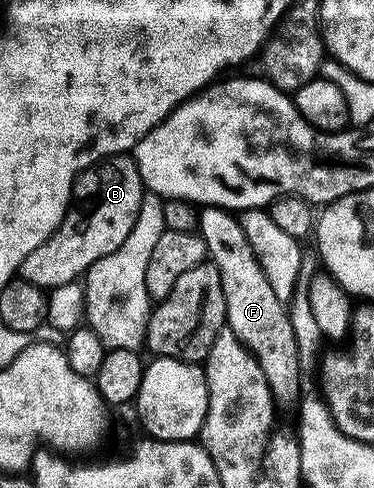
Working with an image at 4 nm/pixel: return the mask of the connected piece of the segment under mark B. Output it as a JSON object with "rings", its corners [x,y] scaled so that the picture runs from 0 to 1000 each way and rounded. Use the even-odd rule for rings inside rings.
{"rings":[[[302,316],[254,340],[235,340],[193,379],[198,412],[184,420],[166,459],[120,496],[102,500],[70,533],[59,533],[51,568],[120,598],[201,580],[233,561],[246,541],[305,516],[337,492],[358,467],[388,395],[361,322]]]}

